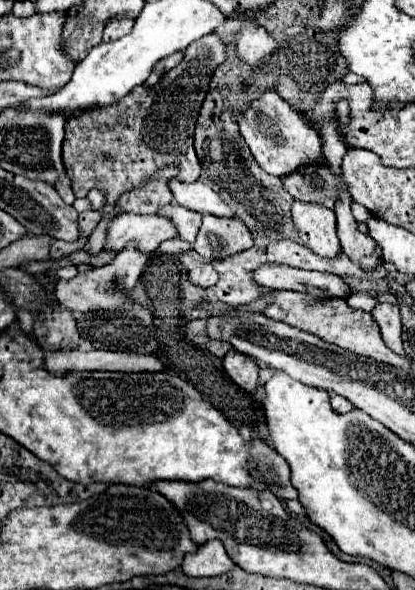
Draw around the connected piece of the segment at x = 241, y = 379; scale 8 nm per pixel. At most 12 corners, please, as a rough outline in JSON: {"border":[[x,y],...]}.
{"border":[[231,349],[223,369],[241,389],[259,387],[259,365]]}

